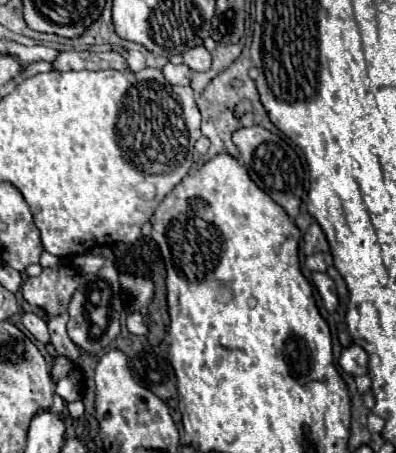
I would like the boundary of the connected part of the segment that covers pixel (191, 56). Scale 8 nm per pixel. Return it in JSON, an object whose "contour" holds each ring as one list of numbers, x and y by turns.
{"contour":[[195,46,183,54,183,62,195,72,205,72,211,68,211,54,205,50,205,46]]}

